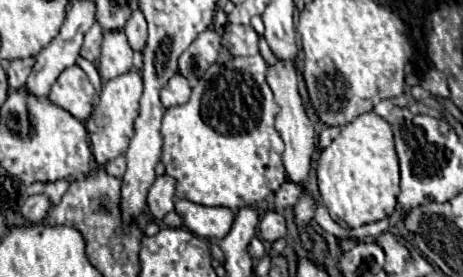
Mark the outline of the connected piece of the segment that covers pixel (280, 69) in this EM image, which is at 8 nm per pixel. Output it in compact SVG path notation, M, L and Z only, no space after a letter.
M276 60L276 64L268 66L266 72L266 82L274 92L274 102L278 104L278 114L276 114L276 130L280 132L286 150L284 150L284 168L286 174L290 176L292 182L296 184L304 184L308 180L308 172L310 172L310 162L312 162L312 154L314 154L314 126L308 120L304 106L302 106L302 98L298 94L298 76L296 70L292 66L290 60Z

